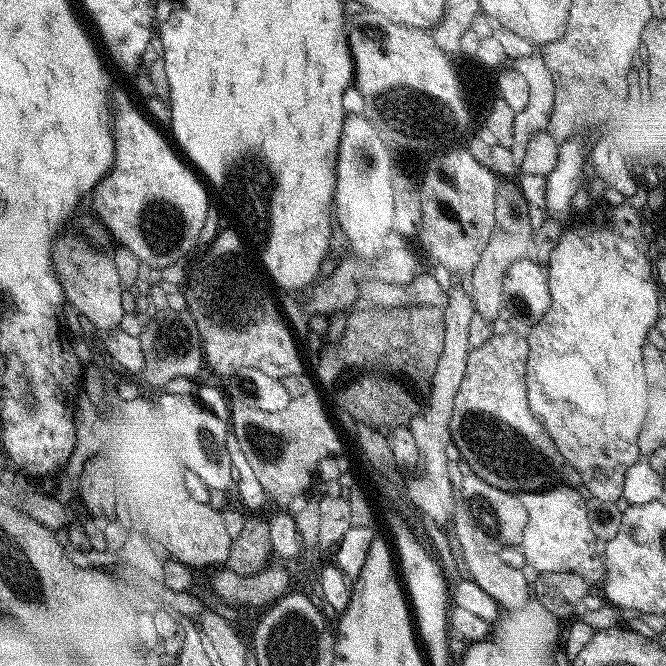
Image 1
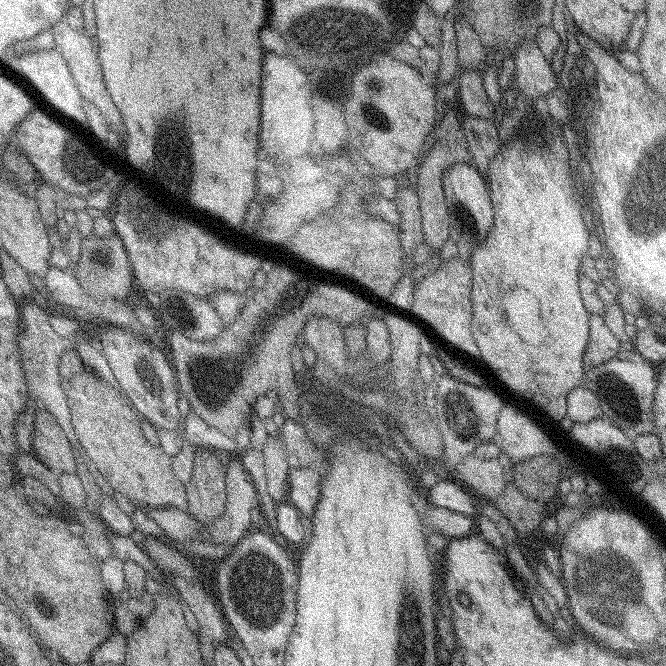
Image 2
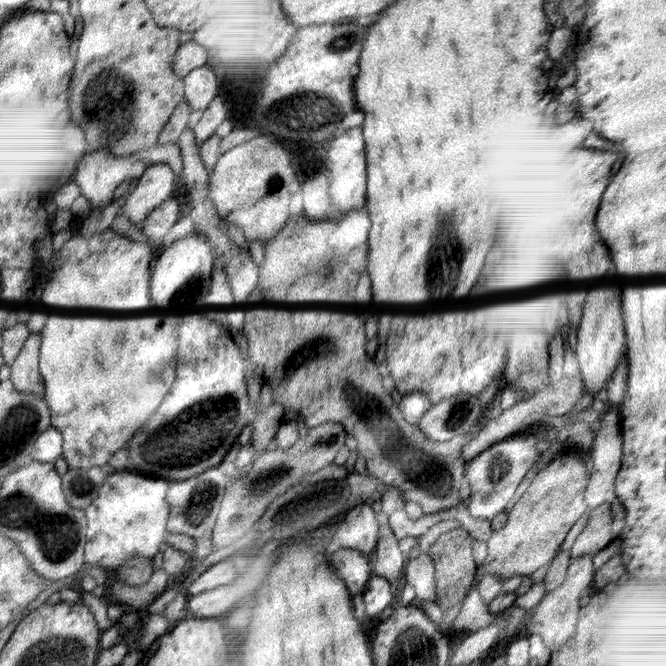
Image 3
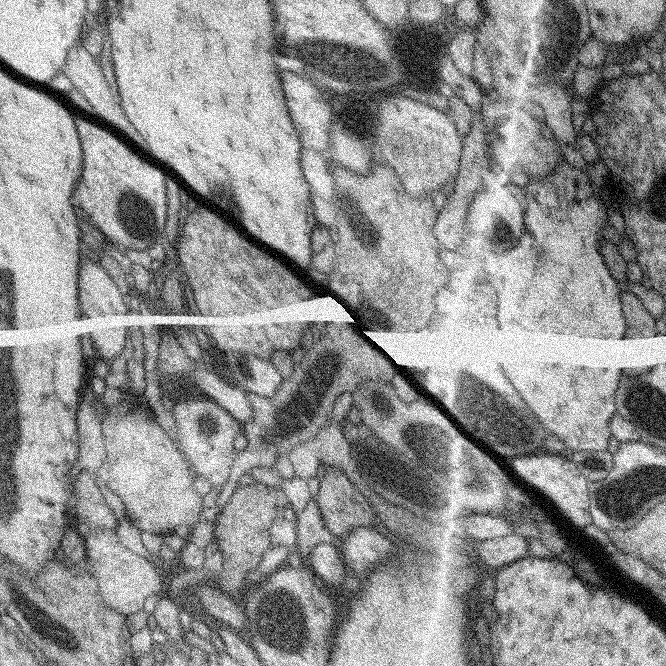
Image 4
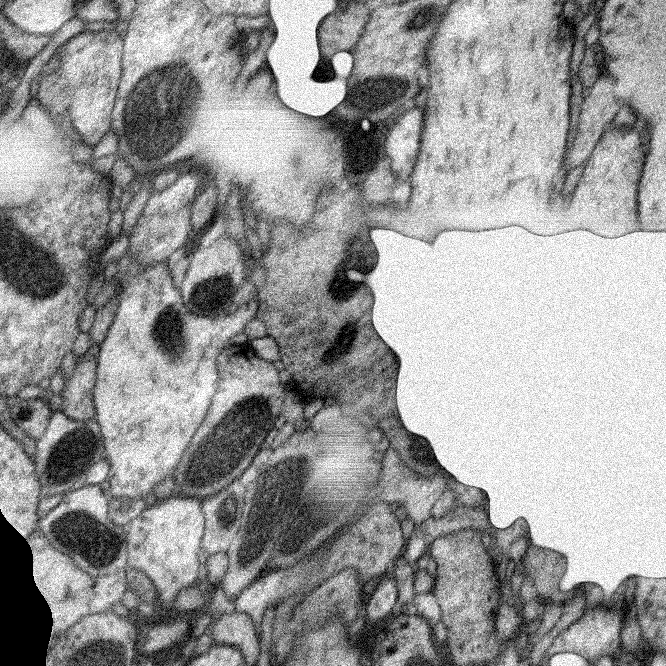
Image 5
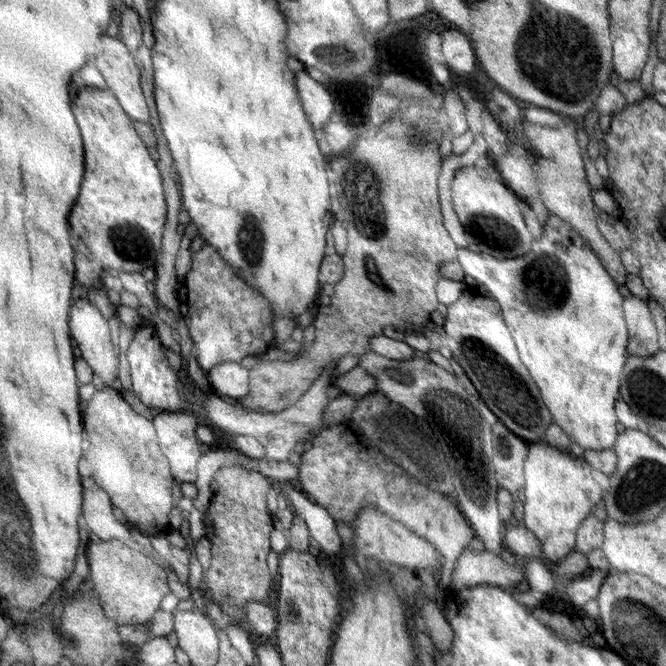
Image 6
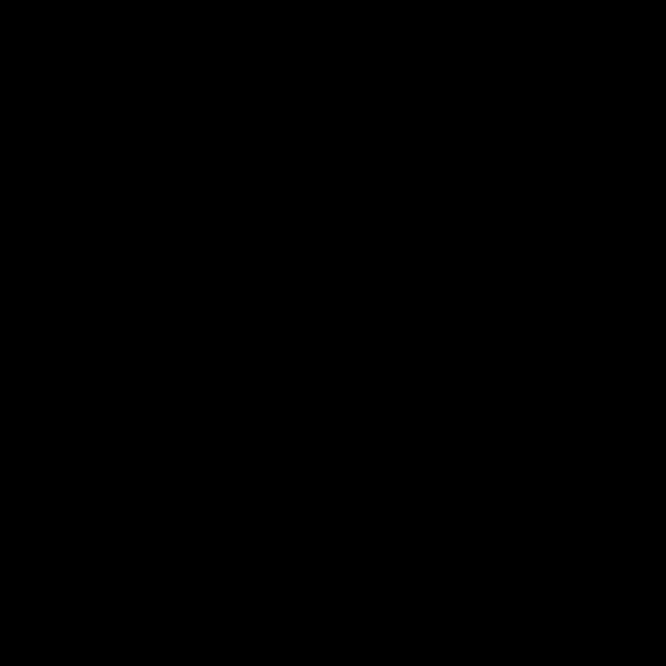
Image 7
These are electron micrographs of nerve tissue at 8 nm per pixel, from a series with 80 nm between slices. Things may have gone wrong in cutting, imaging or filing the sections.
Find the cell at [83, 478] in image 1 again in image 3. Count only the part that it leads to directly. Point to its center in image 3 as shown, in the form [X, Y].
[596, 538]

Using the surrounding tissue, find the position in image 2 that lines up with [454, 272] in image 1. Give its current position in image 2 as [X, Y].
[396, 184]

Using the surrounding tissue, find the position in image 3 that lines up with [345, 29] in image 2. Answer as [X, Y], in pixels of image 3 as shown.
[286, 114]

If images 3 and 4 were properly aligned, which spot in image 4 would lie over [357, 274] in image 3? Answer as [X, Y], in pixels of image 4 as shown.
[322, 221]

